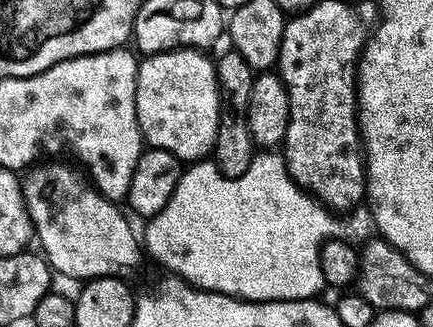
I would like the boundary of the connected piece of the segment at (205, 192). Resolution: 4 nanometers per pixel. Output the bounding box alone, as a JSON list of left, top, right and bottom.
[143,152,335,302]

